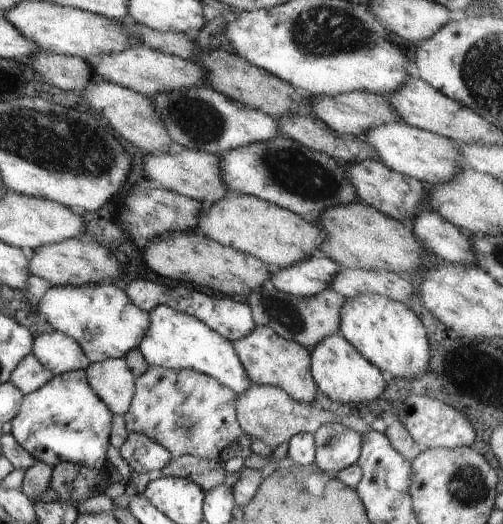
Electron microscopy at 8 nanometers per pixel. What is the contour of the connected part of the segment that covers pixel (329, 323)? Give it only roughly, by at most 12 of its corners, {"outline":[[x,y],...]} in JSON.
{"outline":[[268,281],[247,294],[256,326],[311,350],[339,333],[347,298]]}

